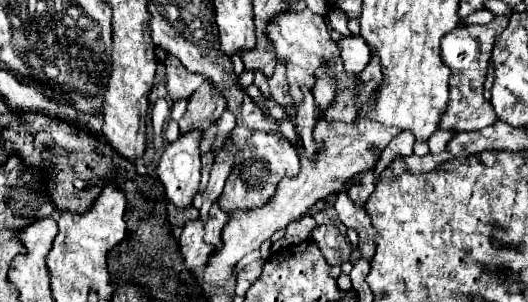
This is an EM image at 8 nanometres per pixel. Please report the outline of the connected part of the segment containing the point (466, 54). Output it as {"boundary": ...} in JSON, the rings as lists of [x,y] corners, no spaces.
{"boundary":[[[496,17],[488,25],[458,25],[452,33],[442,37],[442,61],[450,67],[450,101],[444,121],[440,123],[442,131],[476,131],[498,121],[496,111],[490,101],[484,101],[484,79],[488,71],[488,61],[500,31],[508,25],[508,19]]]}

